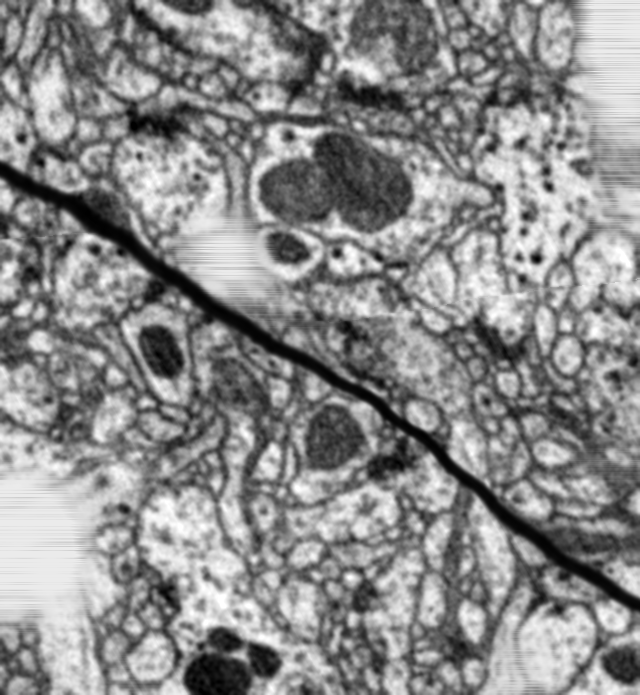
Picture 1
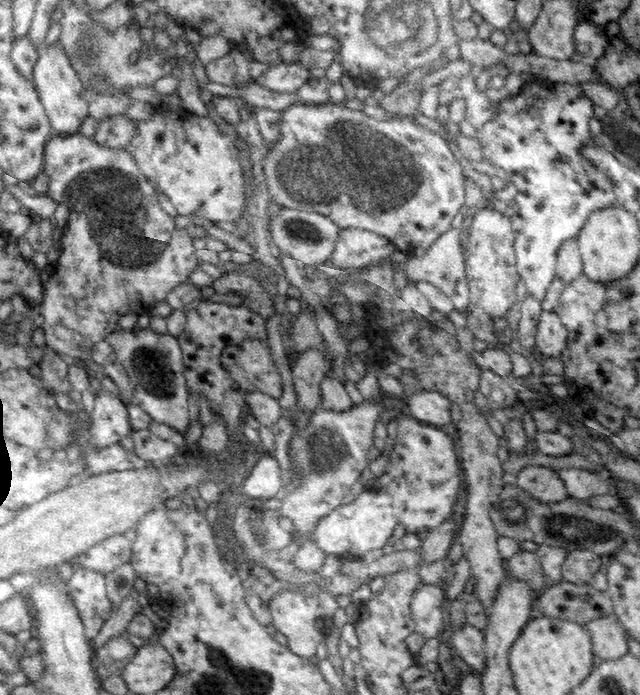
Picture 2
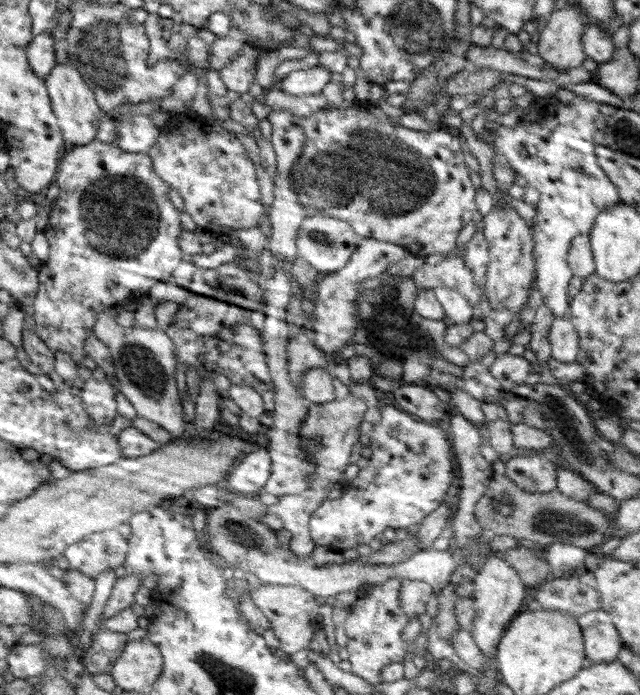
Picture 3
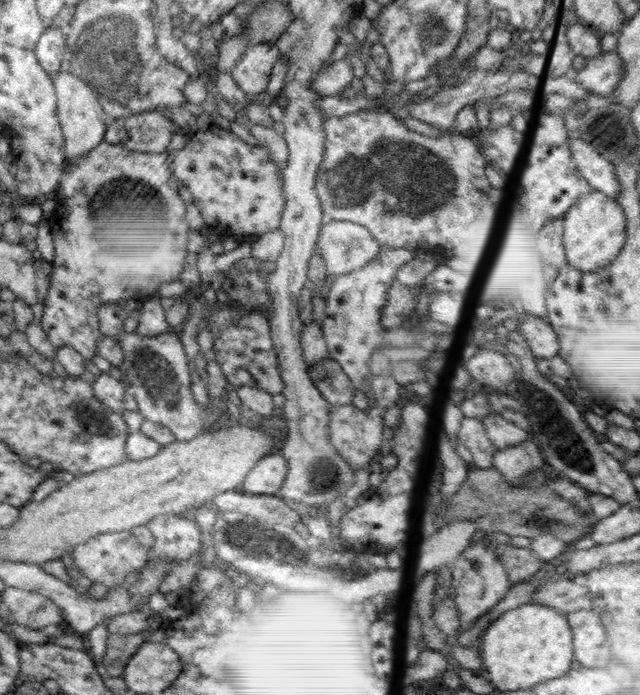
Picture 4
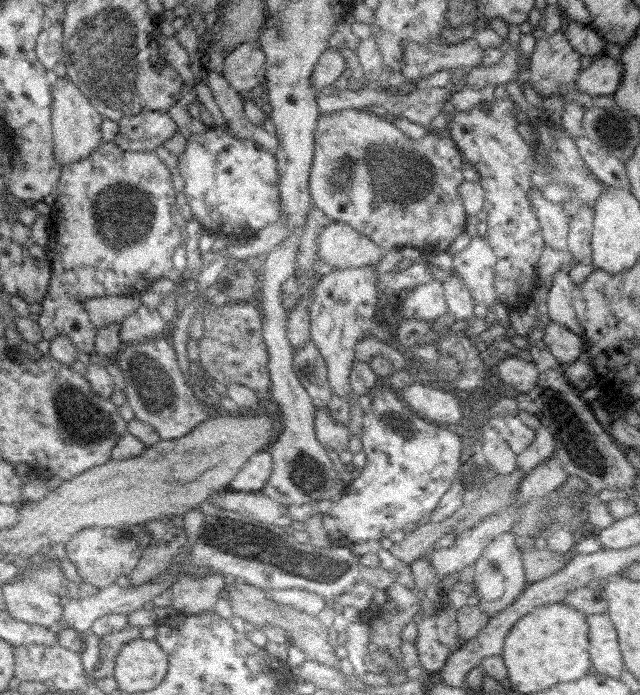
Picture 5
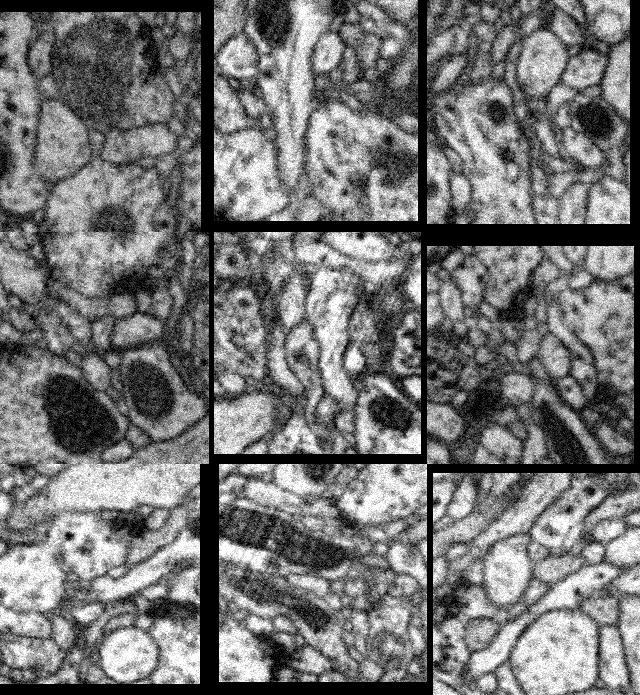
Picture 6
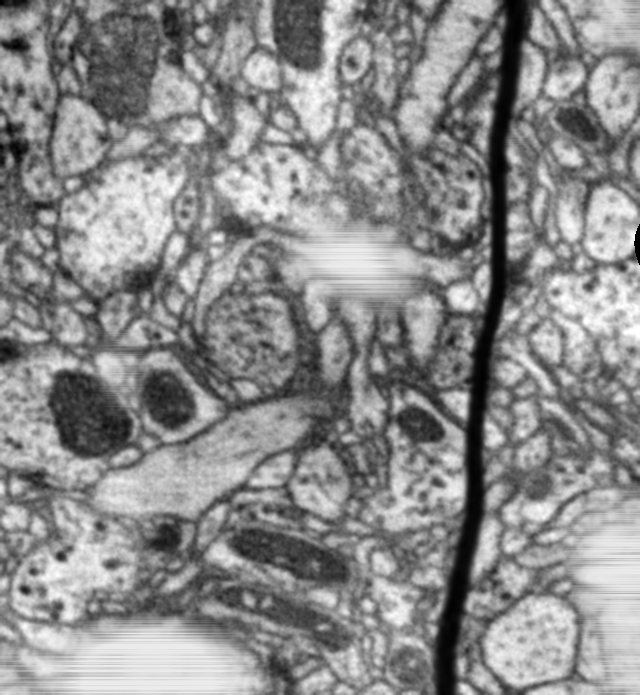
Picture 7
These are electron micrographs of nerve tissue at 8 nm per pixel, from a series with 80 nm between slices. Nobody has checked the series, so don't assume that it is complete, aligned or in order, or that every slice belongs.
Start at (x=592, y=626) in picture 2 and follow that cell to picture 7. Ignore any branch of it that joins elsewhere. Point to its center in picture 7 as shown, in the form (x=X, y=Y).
(x=590, y=666)

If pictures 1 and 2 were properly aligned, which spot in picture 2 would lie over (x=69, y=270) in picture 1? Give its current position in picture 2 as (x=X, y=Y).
(x=58, y=292)

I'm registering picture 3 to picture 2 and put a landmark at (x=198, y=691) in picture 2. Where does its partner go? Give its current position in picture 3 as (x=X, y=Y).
(x=185, y=686)

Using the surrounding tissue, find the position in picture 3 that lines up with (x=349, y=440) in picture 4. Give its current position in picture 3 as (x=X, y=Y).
(x=327, y=436)

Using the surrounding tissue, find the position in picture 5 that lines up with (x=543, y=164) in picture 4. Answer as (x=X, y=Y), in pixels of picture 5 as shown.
(x=565, y=168)

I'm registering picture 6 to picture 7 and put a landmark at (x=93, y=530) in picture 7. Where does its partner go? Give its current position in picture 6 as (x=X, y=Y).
(x=73, y=517)

